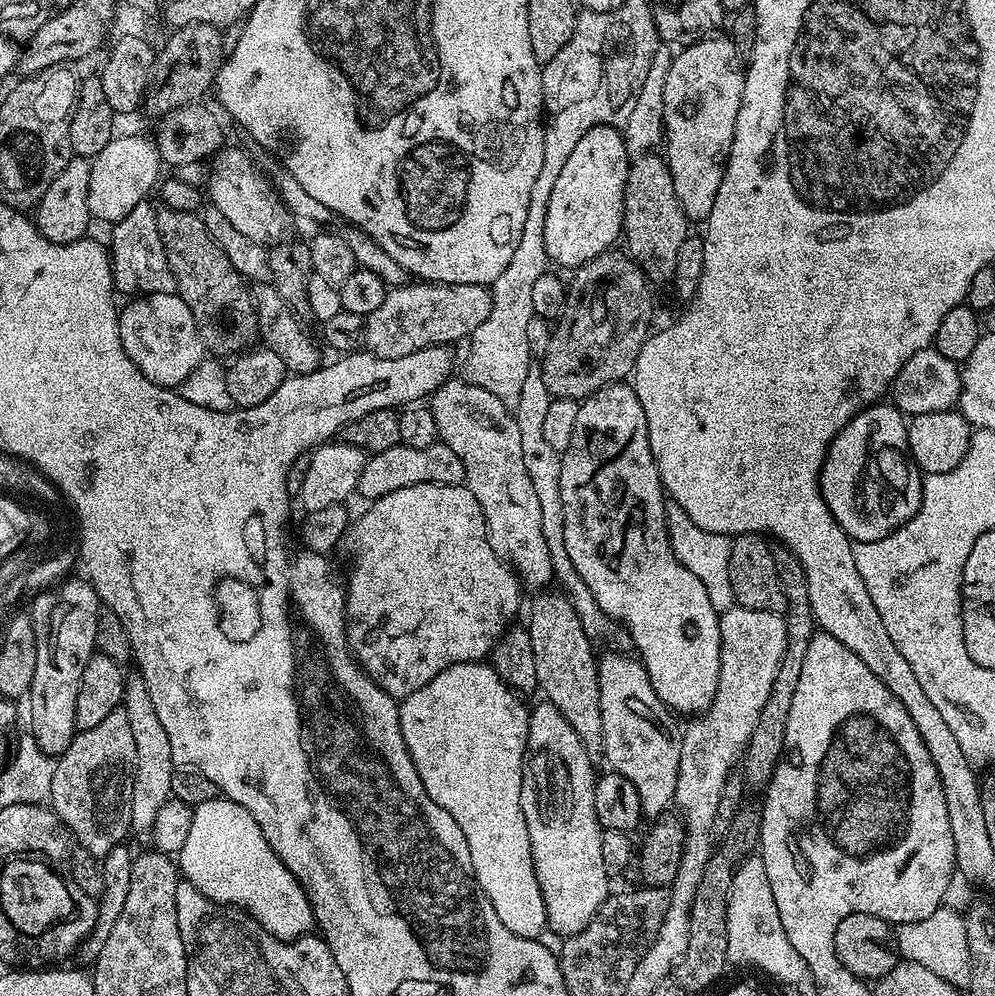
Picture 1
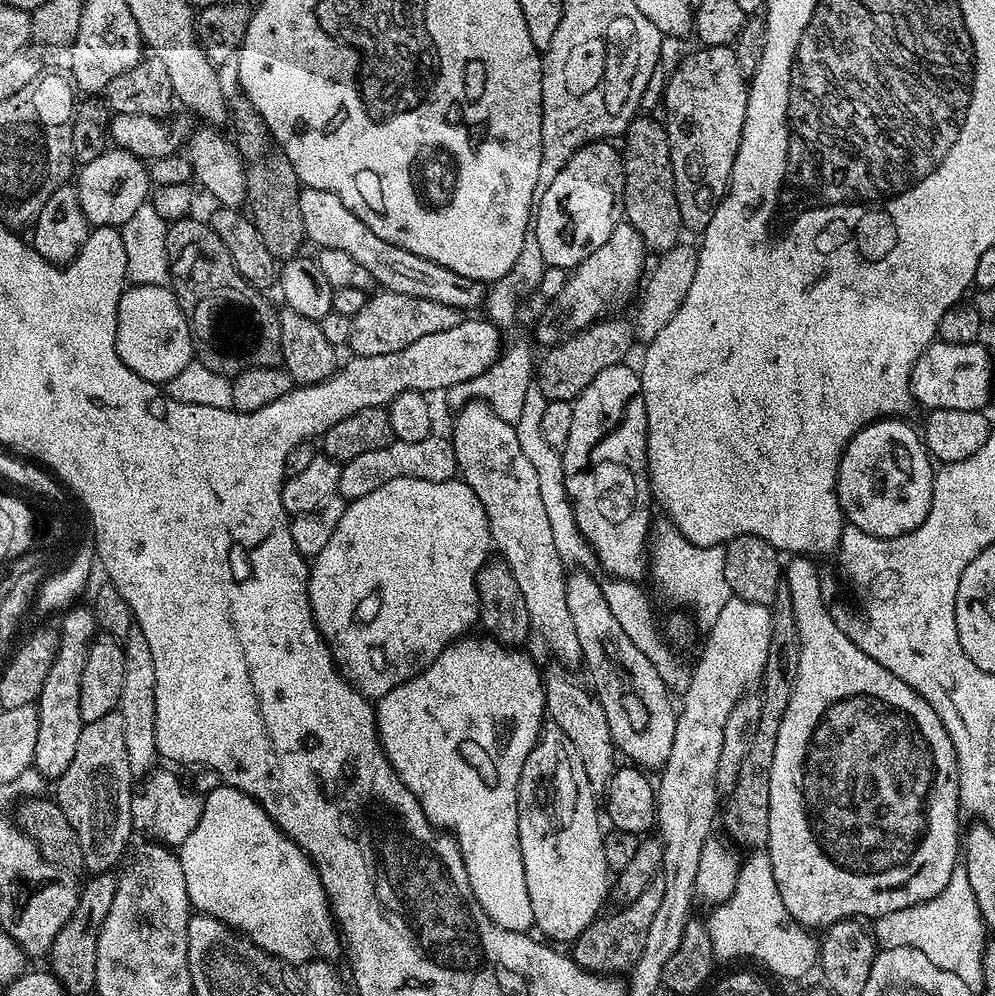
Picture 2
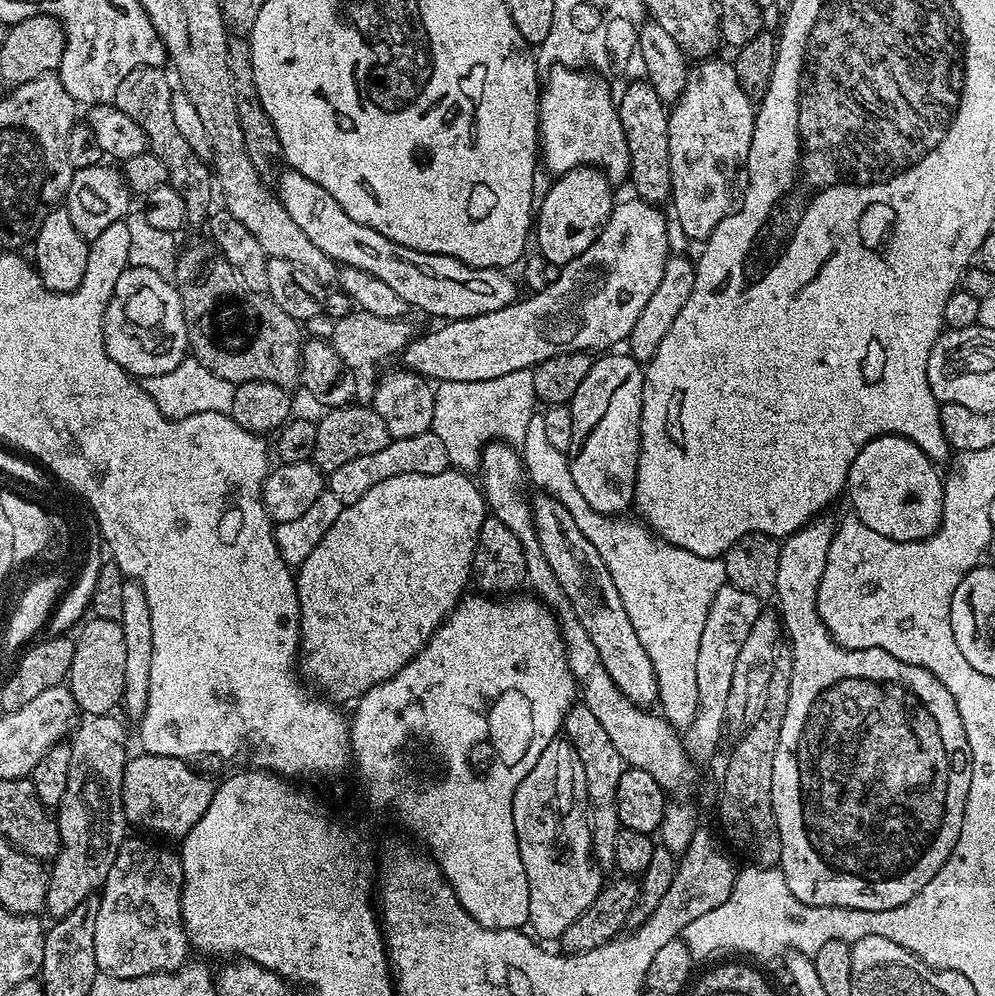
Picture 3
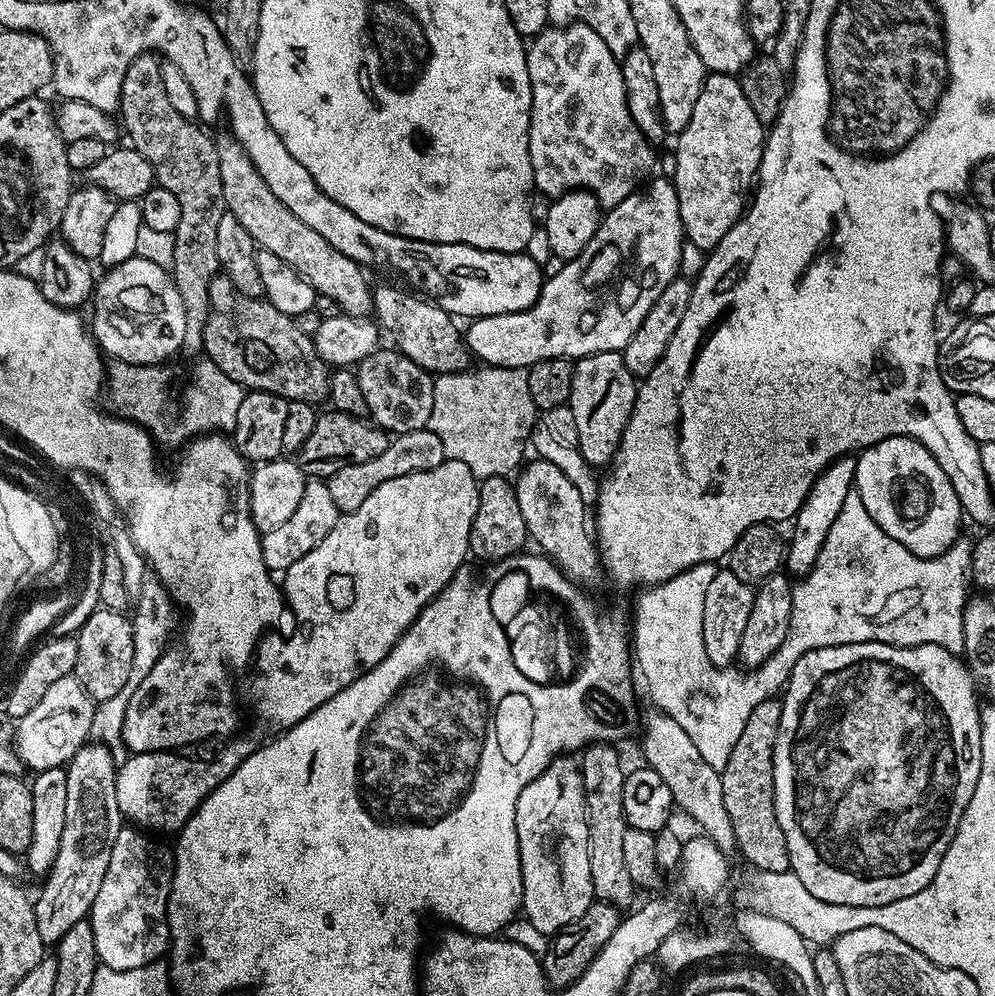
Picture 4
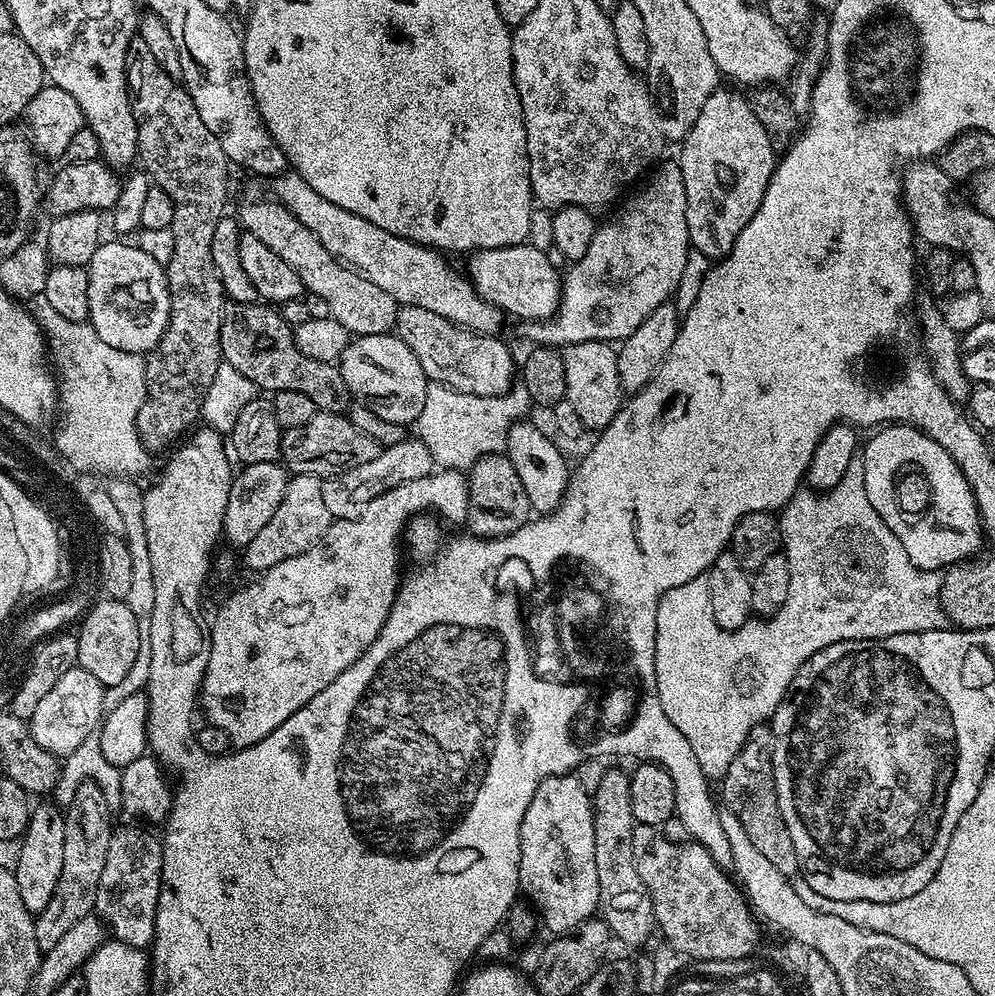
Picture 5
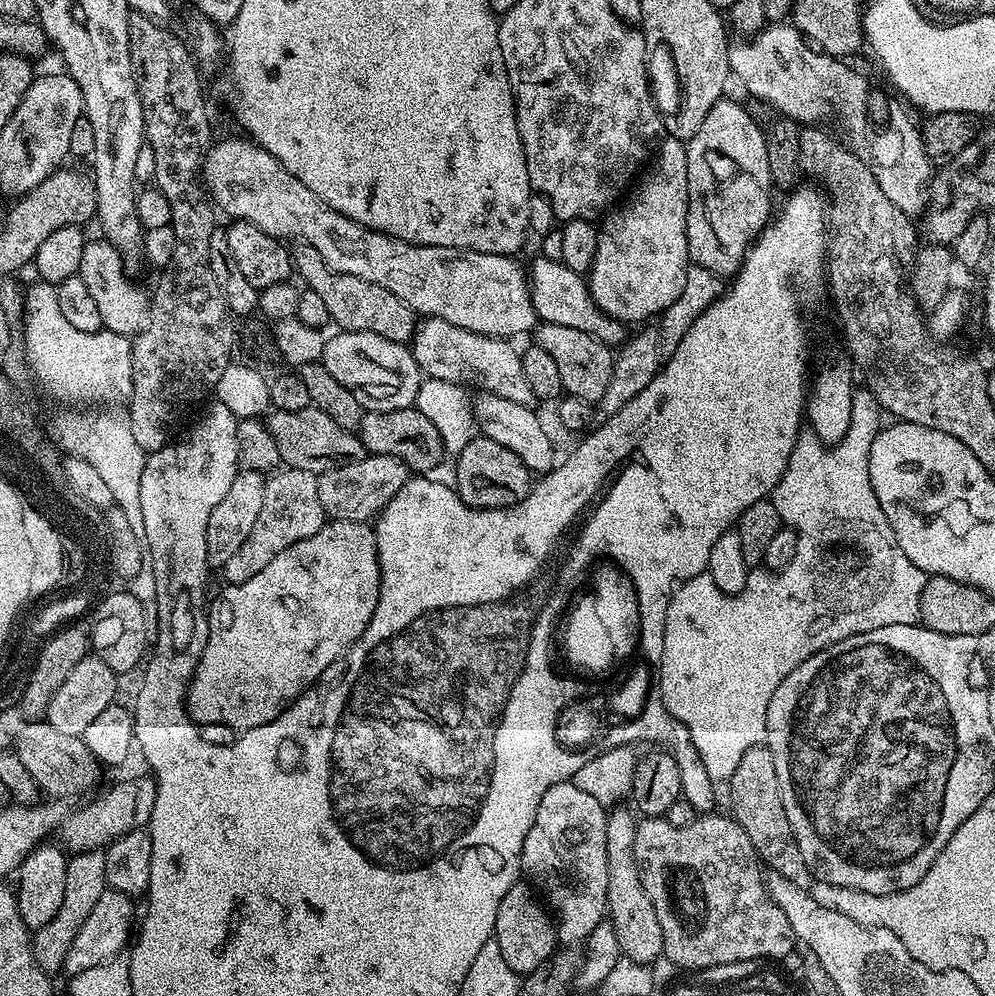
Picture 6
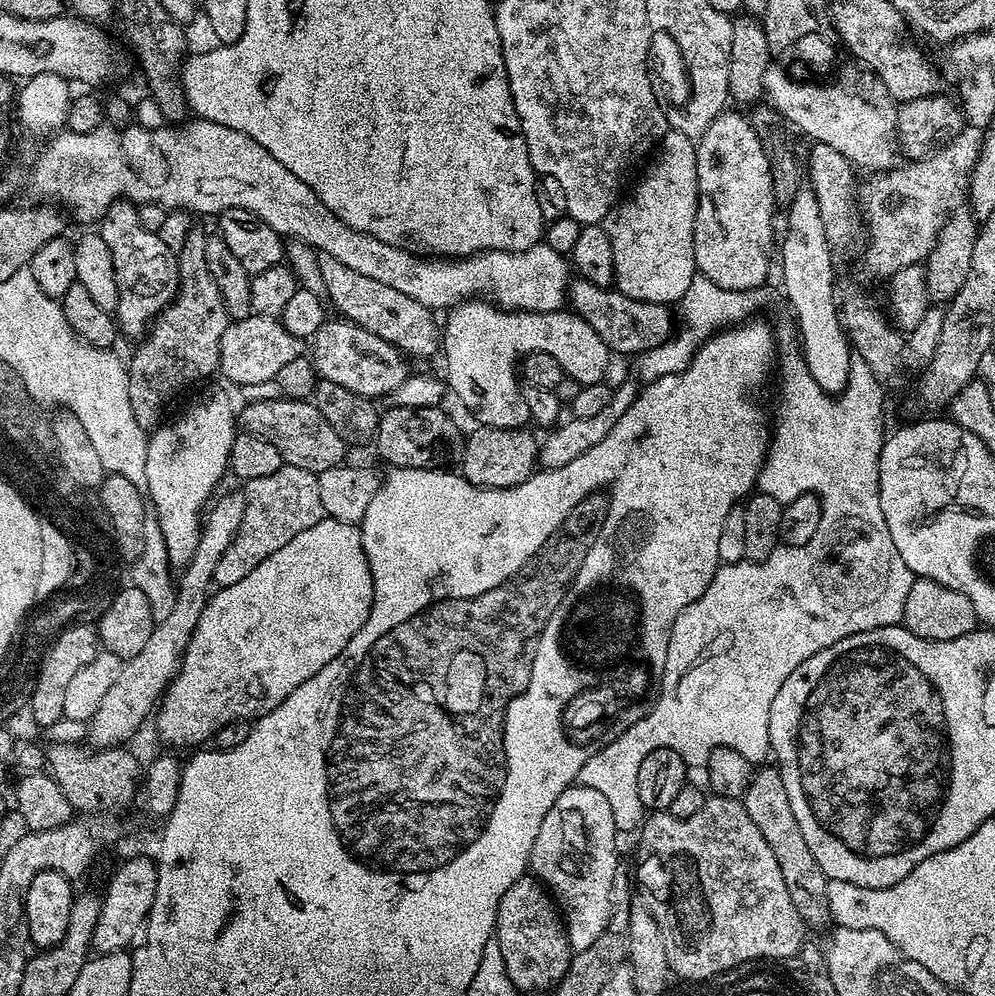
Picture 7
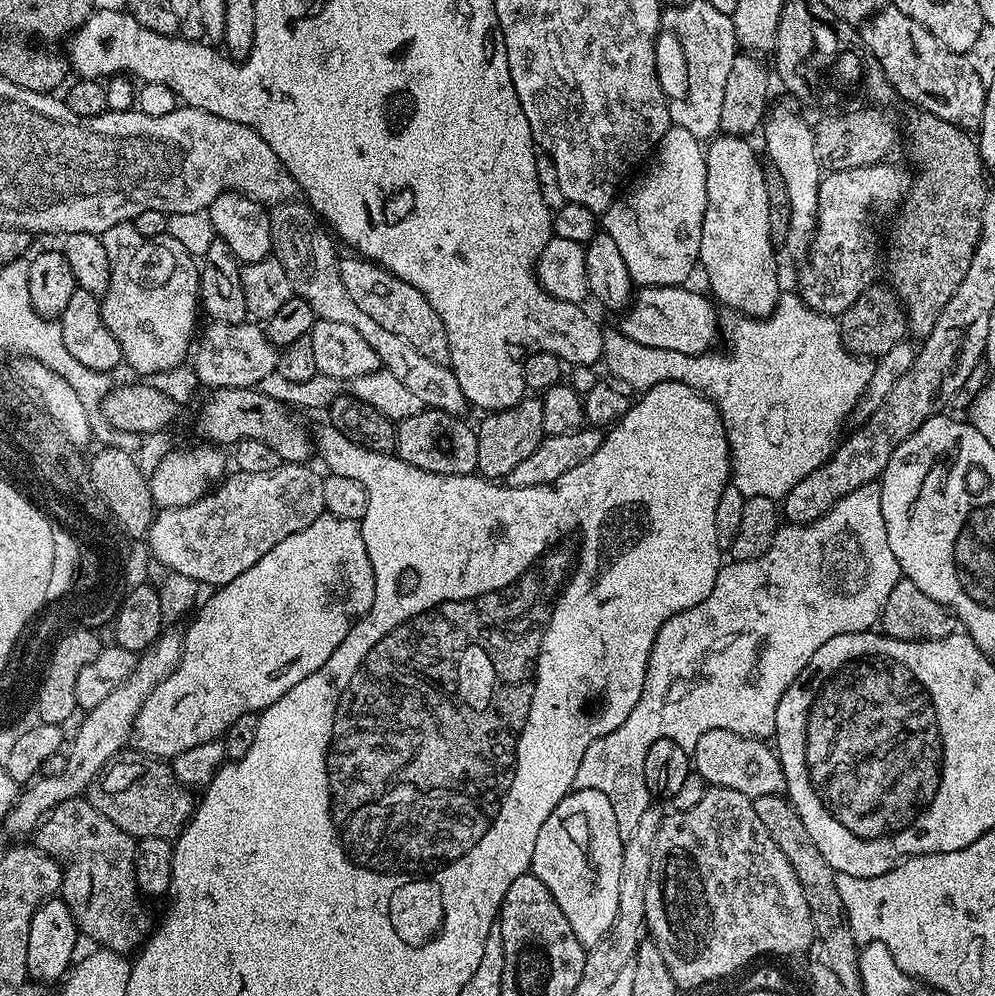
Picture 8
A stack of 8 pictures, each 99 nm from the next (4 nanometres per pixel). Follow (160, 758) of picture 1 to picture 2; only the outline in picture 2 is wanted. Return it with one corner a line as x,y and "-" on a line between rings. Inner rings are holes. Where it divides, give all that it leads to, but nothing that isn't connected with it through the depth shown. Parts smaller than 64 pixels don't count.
133,627
122,637
124,669
122,670
122,698
118,711
122,714
122,734
126,738
126,754
130,758
133,777
144,778
157,767
156,731
154,730
154,657
146,643
146,634

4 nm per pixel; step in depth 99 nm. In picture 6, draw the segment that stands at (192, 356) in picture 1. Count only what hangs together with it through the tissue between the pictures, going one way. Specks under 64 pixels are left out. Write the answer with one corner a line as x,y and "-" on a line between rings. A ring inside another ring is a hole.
103,238
89,239
82,250
82,262
78,274
82,282
86,282
90,295
98,305
98,311
102,313
104,328
132,338
148,323
150,296
128,277
124,263
126,263
125,257
110,241

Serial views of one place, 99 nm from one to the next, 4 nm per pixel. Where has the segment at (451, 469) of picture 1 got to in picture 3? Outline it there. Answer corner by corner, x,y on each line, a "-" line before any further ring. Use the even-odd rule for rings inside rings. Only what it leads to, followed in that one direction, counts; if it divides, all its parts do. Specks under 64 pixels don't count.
431,430
422,434
414,434
414,438
402,438
388,443
386,450
378,450
374,454
362,454
362,458
354,458
354,462
346,462
346,466
338,466
338,470
327,473
326,488
337,496
343,504
353,504
370,490
370,486
378,486
378,482
386,482
386,478
398,478
398,474
442,474
449,471
444,443

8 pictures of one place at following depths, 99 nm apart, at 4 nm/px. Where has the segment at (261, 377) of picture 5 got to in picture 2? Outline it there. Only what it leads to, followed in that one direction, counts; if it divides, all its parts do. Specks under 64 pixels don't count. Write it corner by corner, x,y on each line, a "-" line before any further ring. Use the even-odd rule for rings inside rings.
197,218
173,220
166,234
166,250
170,261
170,287
180,301
180,309
188,319
192,331
192,350
200,361
212,372
224,377
235,378
249,368
271,368
281,363
280,317
277,309
268,305
263,291
248,284
238,274
230,250
222,246
222,238
214,234
211,223
204,224

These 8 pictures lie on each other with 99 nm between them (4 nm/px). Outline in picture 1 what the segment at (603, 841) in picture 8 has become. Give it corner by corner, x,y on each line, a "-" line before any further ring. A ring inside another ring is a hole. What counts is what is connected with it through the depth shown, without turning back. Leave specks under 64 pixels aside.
540,702
537,708
531,709
528,717
528,751
524,757
524,769
522,770
520,805
522,806
522,814
526,818
526,834
530,834
530,854
534,862
534,874
538,878
538,886
542,890
542,902
546,906
546,914
548,915
547,927
553,928
558,934
557,937
560,938
578,934
578,930
582,930
582,926
586,926
590,922
592,915
600,911
602,902
610,895
610,887
608,888
610,877
606,866
602,866
602,829
598,822
598,814
594,814
594,786
597,773
592,772
592,764
594,764
593,757
589,756
588,751
582,746
578,734
574,734
574,726
570,726
570,722
566,722
566,718
562,718
558,706

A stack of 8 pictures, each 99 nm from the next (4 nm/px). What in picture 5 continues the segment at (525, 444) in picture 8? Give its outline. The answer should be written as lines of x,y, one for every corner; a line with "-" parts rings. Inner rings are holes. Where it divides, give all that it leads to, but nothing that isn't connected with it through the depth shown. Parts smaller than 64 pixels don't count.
500,452
482,456
467,469
468,482
468,519
466,528
471,535
497,540
499,536
510,534
527,524
533,515
530,496
518,479
514,466
507,455

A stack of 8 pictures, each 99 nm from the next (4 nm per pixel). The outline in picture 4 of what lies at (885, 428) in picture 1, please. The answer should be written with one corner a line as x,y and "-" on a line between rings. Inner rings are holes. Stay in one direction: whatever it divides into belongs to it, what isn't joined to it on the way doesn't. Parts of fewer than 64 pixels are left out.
905,436
886,438
872,444
856,456
854,491
862,498
866,514
906,550
923,560
941,556
955,540
961,539
962,513
958,494
950,486
942,466
934,462
934,454

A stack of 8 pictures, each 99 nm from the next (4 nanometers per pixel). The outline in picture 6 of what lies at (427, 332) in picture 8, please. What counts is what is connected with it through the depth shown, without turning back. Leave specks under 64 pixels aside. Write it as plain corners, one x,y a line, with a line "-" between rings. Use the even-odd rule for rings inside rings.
297,243
291,253
295,275
304,279
304,288
314,290
314,294
321,296
324,305
330,309
330,321
333,325
337,324
337,329
346,332
373,332
399,344
411,341
416,332
418,316
410,305
398,298
398,294
390,294
390,290
374,282
335,272
333,268
326,266
322,254
318,254
318,250
314,250
314,246
309,244

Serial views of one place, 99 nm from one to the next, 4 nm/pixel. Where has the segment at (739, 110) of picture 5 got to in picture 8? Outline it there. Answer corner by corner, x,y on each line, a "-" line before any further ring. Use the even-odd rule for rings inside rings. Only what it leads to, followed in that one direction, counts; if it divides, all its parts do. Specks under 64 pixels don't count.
717,135
707,145
706,158
706,214
702,218
702,242
699,267
712,287
711,295
741,316
763,318
774,309
782,291
780,276
776,273
776,256
772,253
774,241
770,238
770,205
766,203
764,164
743,136

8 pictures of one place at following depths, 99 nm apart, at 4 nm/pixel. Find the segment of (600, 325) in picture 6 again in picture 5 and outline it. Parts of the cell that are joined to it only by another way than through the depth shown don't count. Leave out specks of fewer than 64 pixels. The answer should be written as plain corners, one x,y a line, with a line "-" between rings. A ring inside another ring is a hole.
530,243
481,248
467,257
466,275
483,300
489,300
501,313
517,316
523,322
547,320
560,307
561,273
553,266
548,253

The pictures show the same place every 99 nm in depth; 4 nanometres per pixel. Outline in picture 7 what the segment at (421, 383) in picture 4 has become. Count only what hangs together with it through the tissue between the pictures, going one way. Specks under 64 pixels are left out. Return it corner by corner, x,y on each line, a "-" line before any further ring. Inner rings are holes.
343,318
335,319
325,319
318,334
311,338
310,359
317,373
325,380
338,382
338,386
346,386
346,390
354,390
354,394
369,398
391,397
392,392
398,390
398,386
402,386
404,379
410,375
410,368
404,362
400,349
378,338
378,334
370,334
370,330
362,330
362,326

